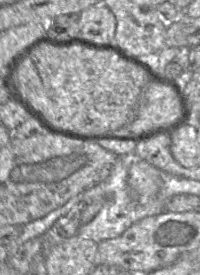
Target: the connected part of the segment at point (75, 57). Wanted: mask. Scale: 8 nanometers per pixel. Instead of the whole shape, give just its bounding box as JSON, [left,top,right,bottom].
[16,45,184,136]

